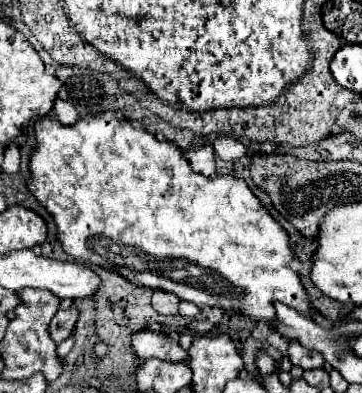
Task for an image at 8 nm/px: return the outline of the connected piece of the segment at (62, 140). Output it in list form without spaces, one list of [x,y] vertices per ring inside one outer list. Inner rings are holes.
[[[102,112],[100,116],[86,116],[76,120],[76,124],[72,126],[64,126],[58,120],[52,118],[42,118],[34,124],[34,132],[36,132],[36,148],[30,156],[30,180],[26,182],[26,186],[30,188],[30,192],[34,194],[34,198],[52,214],[54,224],[58,228],[56,232],[56,240],[62,244],[62,250],[82,262],[90,262],[90,264],[98,264],[106,270],[114,270],[118,274],[122,274],[124,278],[136,278],[142,286],[152,288],[152,290],[166,290],[176,294],[180,300],[188,300],[196,306],[218,306],[224,310],[234,310],[234,312],[242,312],[248,314],[254,320],[262,320],[266,318],[268,322],[274,320],[274,302],[284,302],[292,308],[296,308],[298,312],[310,316],[312,314],[312,304],[308,300],[306,290],[300,284],[300,278],[294,270],[288,268],[288,262],[294,258],[290,246],[288,246],[288,234],[284,232],[284,228],[268,214],[268,210],[262,206],[262,202],[252,194],[252,190],[246,186],[244,180],[234,178],[234,176],[214,176],[214,178],[206,178],[202,174],[196,174],[188,160],[182,156],[182,152],[170,144],[170,142],[160,142],[156,140],[152,134],[148,134],[144,128],[134,128],[128,120],[126,122],[118,122],[114,112]]]

